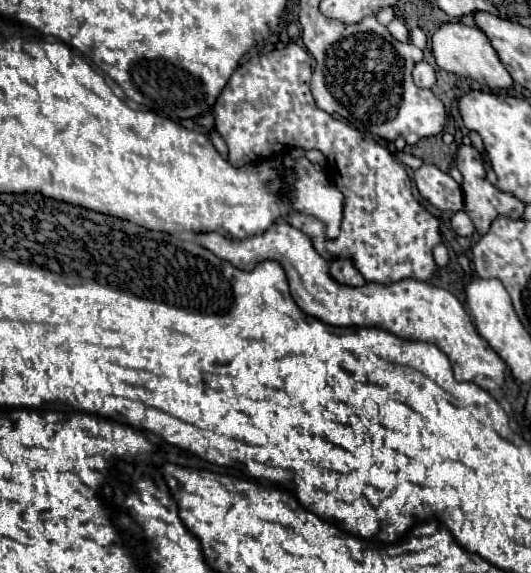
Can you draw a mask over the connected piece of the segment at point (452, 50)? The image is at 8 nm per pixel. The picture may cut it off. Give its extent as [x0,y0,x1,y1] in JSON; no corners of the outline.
[431,21,513,89]

